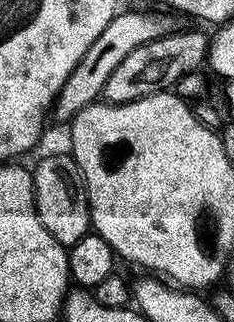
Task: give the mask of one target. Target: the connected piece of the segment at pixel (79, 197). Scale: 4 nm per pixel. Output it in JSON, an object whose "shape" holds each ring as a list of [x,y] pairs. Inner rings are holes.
{"shape":[[[52,155],[39,157],[38,167],[33,167],[34,203],[40,216],[40,224],[52,232],[61,246],[74,246],[82,237],[91,233],[90,205],[86,203],[86,187],[82,185],[82,176],[78,173],[78,165],[73,157]]]}

